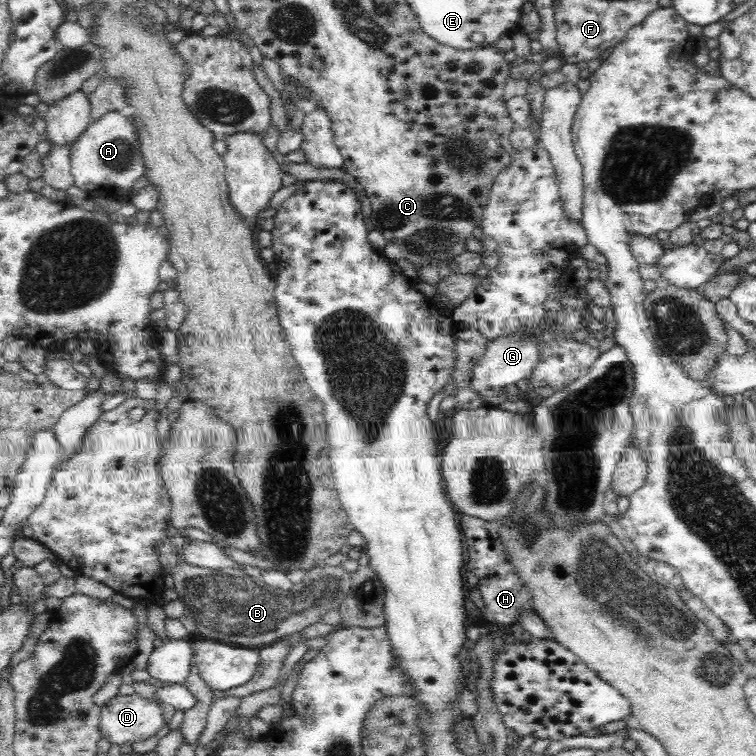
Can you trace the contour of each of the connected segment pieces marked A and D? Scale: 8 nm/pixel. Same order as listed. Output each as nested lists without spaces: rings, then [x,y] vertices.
[[[114,111],[104,114],[98,122],[90,123],[86,132],[69,148],[69,161],[74,185],[84,192],[104,198],[128,198],[136,180],[144,174],[140,137],[132,118]]]
[[[140,693],[116,695],[101,708],[101,735],[116,744],[132,744],[156,735],[165,725],[164,709],[160,704]]]

